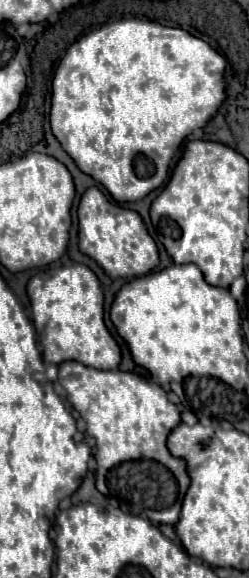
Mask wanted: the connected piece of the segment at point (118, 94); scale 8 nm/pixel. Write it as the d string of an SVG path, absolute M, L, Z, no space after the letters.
M121 19L121 21L113 21L109 25L103 25L87 35L83 35L79 41L75 41L65 57L61 59L55 77L53 77L53 97L51 97L51 129L55 133L55 137L59 139L59 143L63 145L63 149L75 159L75 163L79 165L79 169L87 175L91 175L93 179L101 181L105 185L105 189L111 193L111 197L119 203L131 203L131 201L139 201L145 195L149 195L153 189L161 187L163 181L169 175L169 165L179 149L179 145L183 143L183 139L187 135L191 135L195 129L201 129L211 117L217 115L219 107L223 105L223 101L227 99L225 93L225 67L227 67L227 59L217 53L209 43L205 43L203 39L191 35L185 29L179 27L165 27L161 23L155 21L147 21L147 19Z

